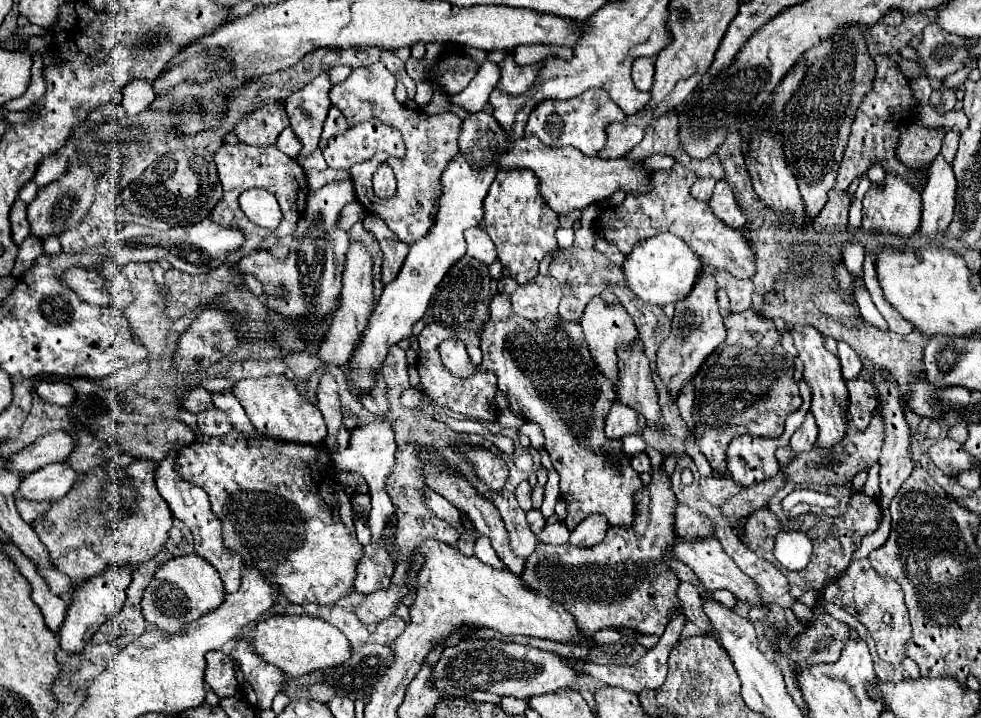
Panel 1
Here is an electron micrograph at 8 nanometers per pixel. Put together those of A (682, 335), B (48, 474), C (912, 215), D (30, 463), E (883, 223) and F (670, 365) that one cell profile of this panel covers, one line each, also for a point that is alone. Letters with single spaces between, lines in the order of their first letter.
A F
B
C E
D

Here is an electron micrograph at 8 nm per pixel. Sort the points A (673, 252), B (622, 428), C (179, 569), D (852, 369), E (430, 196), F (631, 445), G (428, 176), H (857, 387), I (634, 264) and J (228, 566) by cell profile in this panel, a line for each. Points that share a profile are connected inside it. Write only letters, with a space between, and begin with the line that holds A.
A I
B
C
D
E G
F
H
J

